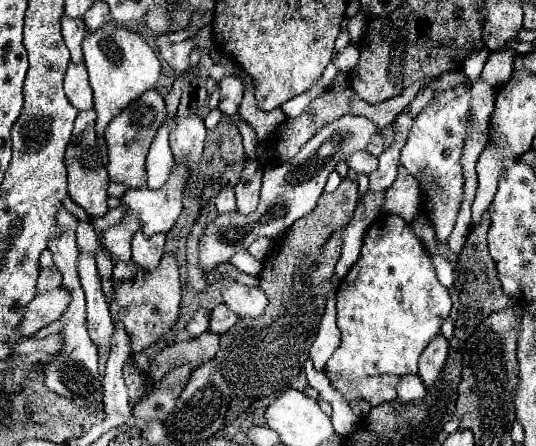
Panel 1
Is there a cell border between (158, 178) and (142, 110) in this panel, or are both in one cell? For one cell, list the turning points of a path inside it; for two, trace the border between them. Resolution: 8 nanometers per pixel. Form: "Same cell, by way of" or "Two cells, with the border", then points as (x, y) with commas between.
Two cells, with the border (147, 185), (146, 157), (153, 143), (153, 138), (157, 135), (157, 130), (166, 120), (166, 117)

